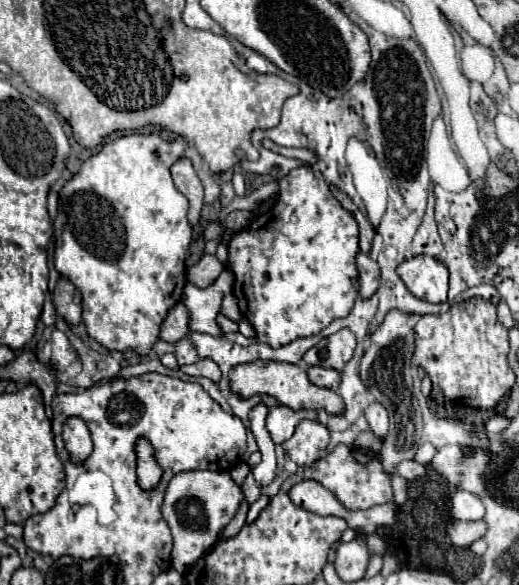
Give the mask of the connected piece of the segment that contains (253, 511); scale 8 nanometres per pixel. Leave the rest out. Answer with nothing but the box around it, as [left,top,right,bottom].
[246,494,270,522]

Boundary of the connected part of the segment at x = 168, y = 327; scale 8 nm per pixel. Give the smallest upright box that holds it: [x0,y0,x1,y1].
[160,302,189,342]

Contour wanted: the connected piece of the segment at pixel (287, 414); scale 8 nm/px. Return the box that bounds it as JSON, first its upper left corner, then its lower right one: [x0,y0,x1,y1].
[266,404,318,444]

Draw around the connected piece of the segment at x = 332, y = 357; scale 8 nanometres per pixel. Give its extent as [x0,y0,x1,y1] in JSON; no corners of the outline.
[304,328,356,370]

